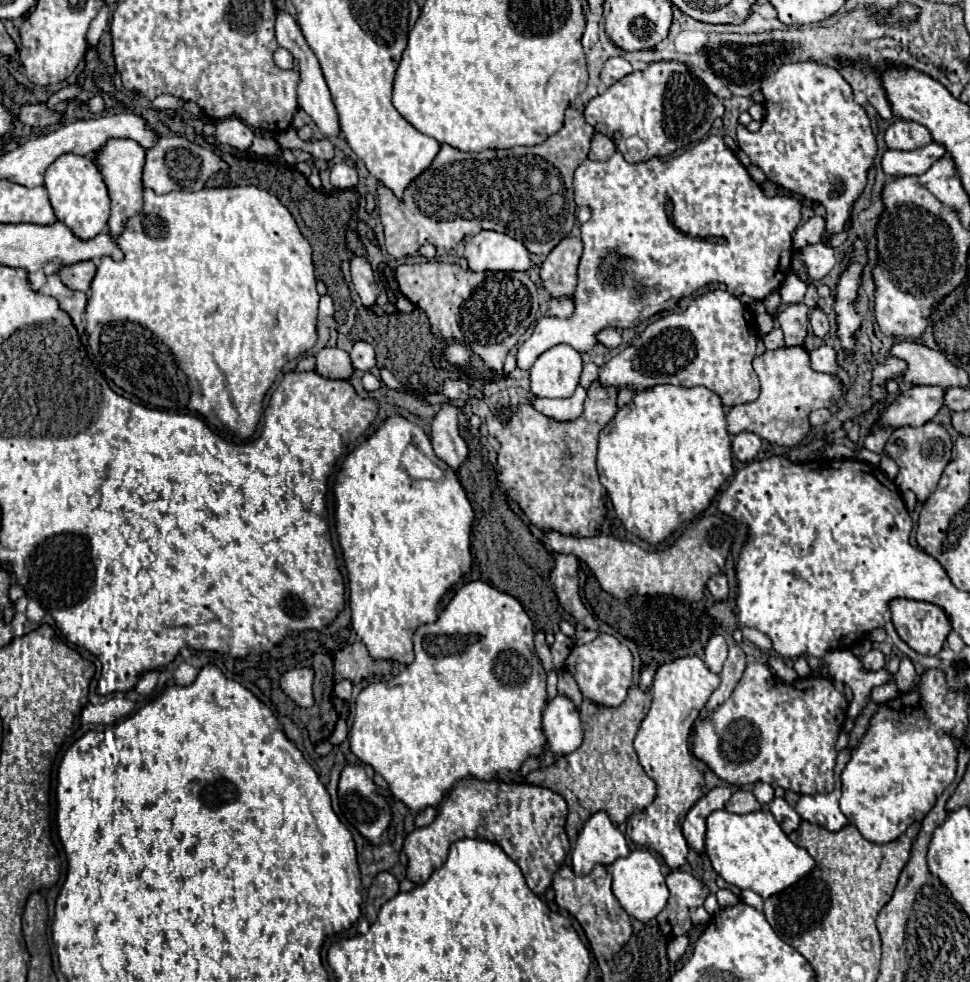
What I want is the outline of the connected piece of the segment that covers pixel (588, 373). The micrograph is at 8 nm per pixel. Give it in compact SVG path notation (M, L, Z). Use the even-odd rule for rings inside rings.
M588 362L588 364L584 364L584 370L582 370L582 376L580 376L580 384L584 386L584 388L588 388L596 378L598 378L598 374L600 374L600 368L596 366L596 364L592 364L592 362Z

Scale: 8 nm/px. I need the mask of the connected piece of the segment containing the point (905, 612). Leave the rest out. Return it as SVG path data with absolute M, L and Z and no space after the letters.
M894 598L890 600L890 612L898 636L918 654L938 654L952 630L944 610L928 602Z

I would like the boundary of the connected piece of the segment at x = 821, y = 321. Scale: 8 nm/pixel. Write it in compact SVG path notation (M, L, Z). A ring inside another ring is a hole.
M814 308L810 312L810 326L812 326L814 334L820 336L820 338L824 338L824 334L828 332L828 318L820 308Z

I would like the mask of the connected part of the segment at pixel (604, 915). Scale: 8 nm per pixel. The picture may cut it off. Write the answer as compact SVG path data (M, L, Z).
M596 864L592 868L592 872L586 876L574 876L570 866L562 866L554 874L554 882L552 882L552 886L556 890L556 904L560 908L566 908L580 922L592 950L600 952L606 960L614 960L632 934L630 916L614 898L610 884L612 884L612 878L610 878L606 866L602 866L602 864Z

